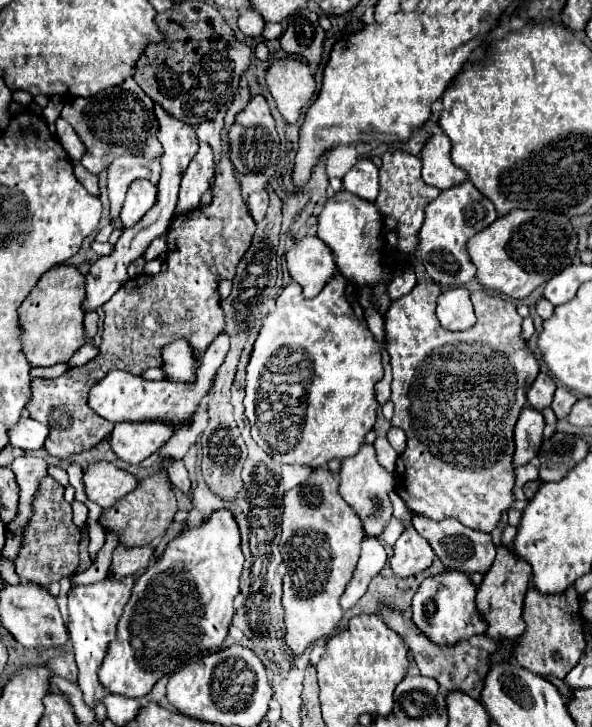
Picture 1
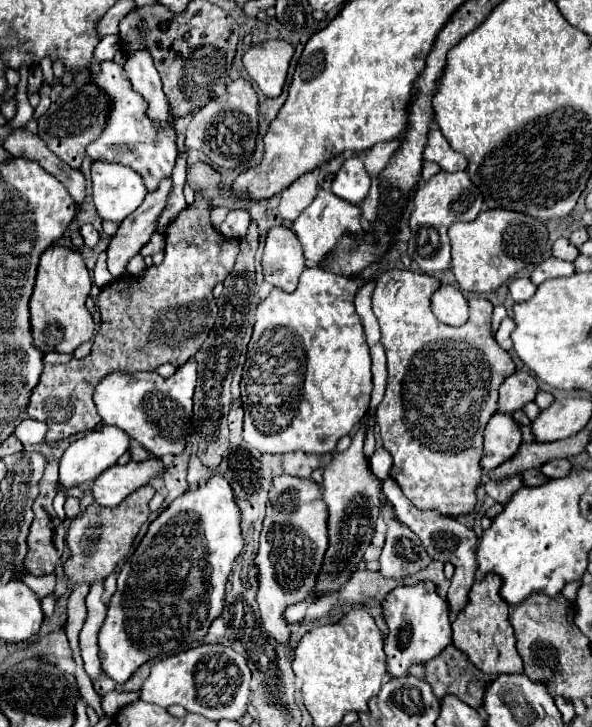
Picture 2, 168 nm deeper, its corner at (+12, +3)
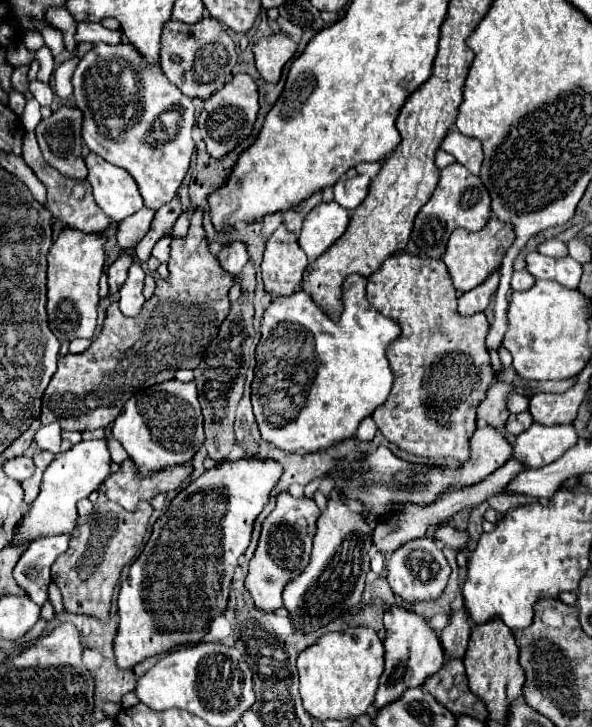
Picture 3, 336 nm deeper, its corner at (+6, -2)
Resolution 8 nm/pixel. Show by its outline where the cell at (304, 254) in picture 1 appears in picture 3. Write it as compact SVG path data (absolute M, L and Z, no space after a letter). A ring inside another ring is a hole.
M280 226L266 242L262 260L262 280L266 292L274 296L294 294L302 284L302 274L310 260L298 246L296 234Z

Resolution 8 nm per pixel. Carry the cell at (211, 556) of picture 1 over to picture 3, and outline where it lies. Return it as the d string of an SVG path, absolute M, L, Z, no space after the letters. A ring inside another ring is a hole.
M238 460L238 462L224 462L224 464L218 464L214 466L212 470L206 470L200 478L196 478L190 486L186 486L184 490L180 490L180 494L172 500L170 508L154 522L152 526L152 536L148 538L142 554L138 556L138 560L130 566L130 574L128 578L120 584L120 594L118 594L118 634L114 638L114 656L116 656L116 664L120 670L128 670L128 668L134 668L136 664L140 664L142 660L150 658L150 656L156 656L156 654L164 654L168 650L174 650L178 646L194 646L198 642L202 642L202 638L208 634L210 630L210 624L216 616L224 614L226 610L226 604L228 604L228 592L230 592L230 582L232 582L232 574L234 570L238 568L238 558L246 552L248 544L250 544L250 536L252 536L252 530L254 530L254 520L258 518L258 514L264 510L266 502L268 502L268 496L272 492L272 488L276 486L278 478L282 474L282 466L272 462L272 460Z

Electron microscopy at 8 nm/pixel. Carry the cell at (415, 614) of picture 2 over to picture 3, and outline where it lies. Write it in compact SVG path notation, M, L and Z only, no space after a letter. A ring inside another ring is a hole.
M390 606L384 612L384 650L386 650L386 670L380 678L378 694L376 694L376 708L382 708L394 698L400 698L400 694L410 686L422 686L422 682L438 672L444 664L444 648L440 644L440 638L436 636L434 628L428 624L428 620L408 608L402 606Z

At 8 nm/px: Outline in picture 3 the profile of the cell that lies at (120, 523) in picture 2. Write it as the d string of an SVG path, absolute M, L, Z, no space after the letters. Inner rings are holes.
M98 502L94 506L90 518L78 528L80 530L78 538L70 542L66 554L58 556L52 566L52 582L60 588L64 608L68 612L108 620L110 600L120 580L122 568L136 560L148 530L150 516L152 516L150 502L140 502L134 512L126 512L122 510L122 506L114 502Z

